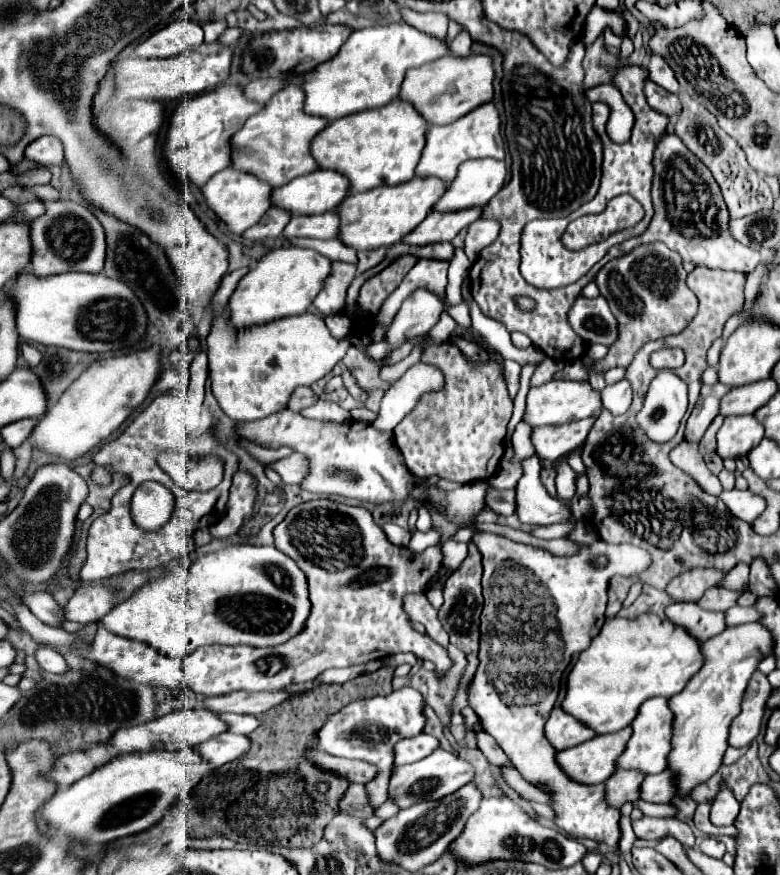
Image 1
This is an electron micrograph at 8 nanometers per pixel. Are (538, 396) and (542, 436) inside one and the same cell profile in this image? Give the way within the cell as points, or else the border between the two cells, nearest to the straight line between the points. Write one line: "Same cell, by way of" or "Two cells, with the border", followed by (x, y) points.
Two cells, with the border (534, 428), (547, 425), (559, 426), (564, 425), (565, 423), (580, 421), (586, 419), (587, 417), (592, 417), (593, 415), (597, 416)

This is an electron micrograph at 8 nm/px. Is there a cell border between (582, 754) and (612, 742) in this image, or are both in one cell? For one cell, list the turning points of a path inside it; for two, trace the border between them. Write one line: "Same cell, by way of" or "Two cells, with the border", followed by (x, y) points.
Same cell, by way of (595, 745)

